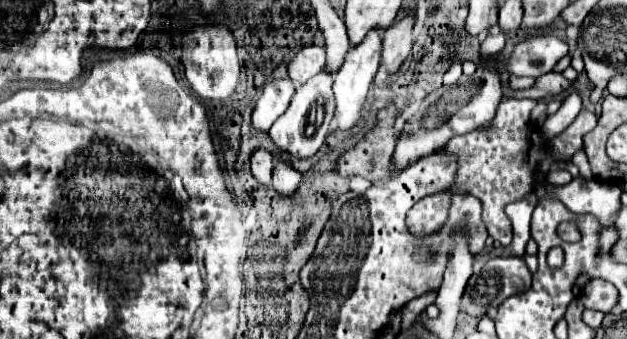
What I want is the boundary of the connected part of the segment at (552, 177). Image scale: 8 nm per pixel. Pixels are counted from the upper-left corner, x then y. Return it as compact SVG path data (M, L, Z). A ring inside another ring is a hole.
M551 170L547 174L547 182L553 186L563 186L563 184L571 182L571 174L567 170Z

